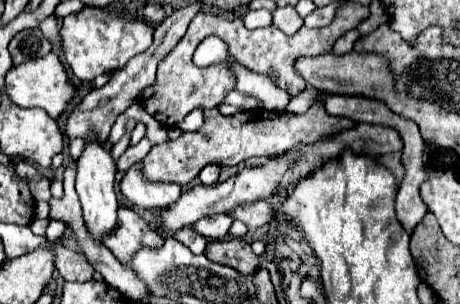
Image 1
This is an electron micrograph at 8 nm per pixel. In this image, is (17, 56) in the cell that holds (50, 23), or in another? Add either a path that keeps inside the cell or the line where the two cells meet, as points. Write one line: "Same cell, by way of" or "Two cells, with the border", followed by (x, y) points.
Two cells, with the border (39, 28), (39, 30), (42, 31), (42, 33), (50, 40), (53, 50)

